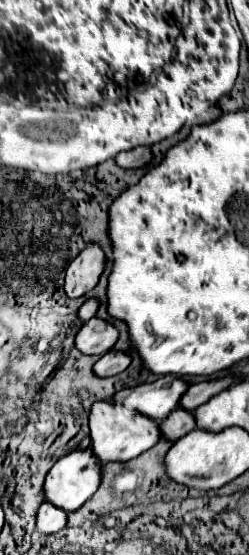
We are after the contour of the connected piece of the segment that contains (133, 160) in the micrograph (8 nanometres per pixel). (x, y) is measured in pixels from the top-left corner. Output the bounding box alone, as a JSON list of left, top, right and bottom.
[116,147,152,169]

